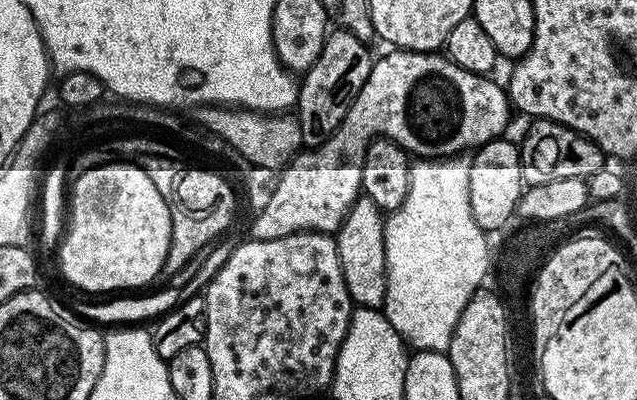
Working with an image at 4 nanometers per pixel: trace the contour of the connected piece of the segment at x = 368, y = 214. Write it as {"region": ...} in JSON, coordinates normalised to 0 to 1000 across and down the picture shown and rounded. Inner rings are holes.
{"region":[[[564,488],[553,523],[543,535],[543,548],[527,580],[531,638],[537,645],[537,680],[543,695],[543,720],[551,750],[565,768],[598,770],[606,755],[606,635],[603,633],[603,573],[606,550],[603,533],[575,488]]]}

